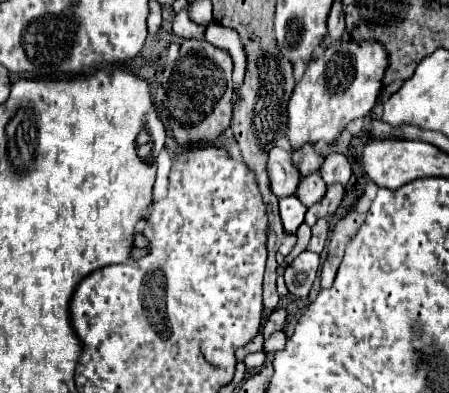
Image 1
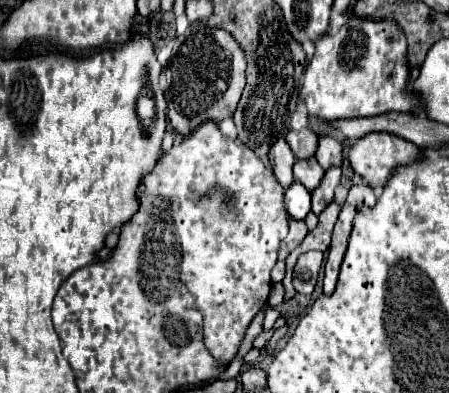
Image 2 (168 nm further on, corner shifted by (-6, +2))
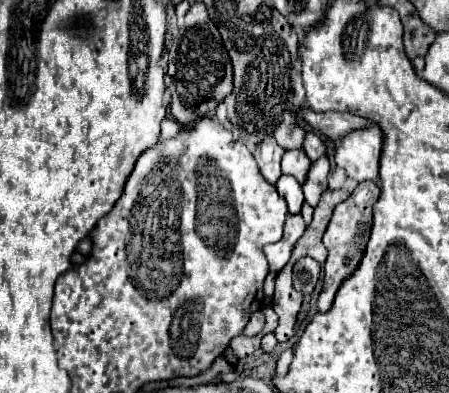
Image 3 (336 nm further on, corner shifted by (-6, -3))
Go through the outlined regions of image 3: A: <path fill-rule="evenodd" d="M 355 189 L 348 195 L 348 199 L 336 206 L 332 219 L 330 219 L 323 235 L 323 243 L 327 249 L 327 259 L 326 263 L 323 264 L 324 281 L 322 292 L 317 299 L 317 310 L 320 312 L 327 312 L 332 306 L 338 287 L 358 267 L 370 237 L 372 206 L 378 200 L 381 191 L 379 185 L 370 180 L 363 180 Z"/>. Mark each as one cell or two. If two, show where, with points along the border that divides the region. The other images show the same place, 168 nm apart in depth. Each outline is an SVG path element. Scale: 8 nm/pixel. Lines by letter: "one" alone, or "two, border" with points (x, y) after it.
A: one

